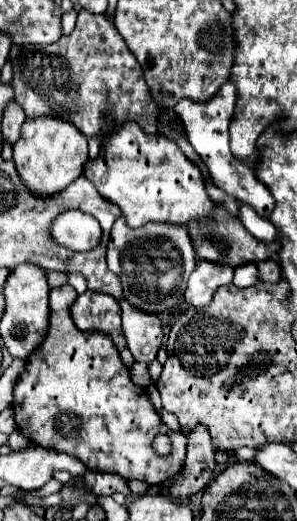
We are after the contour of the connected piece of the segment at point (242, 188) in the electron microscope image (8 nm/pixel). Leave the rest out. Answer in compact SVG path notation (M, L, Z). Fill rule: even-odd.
M227 81L217 91L217 95L213 97L213 101L197 105L193 101L181 99L175 105L175 113L177 113L179 121L183 123L185 135L189 137L193 149L197 151L197 155L201 157L201 161L207 165L213 183L219 189L223 189L227 195L253 205L253 209L259 215L267 217L269 209L273 209L273 197L269 197L269 191L265 189L265 185L261 185L261 181L257 181L253 169L249 169L247 165L243 165L243 161L235 159L233 153L231 153L231 149L229 149L229 133L227 131L229 131L229 121L231 121L233 109L235 109L235 101L237 101L237 87L235 87L233 81Z

